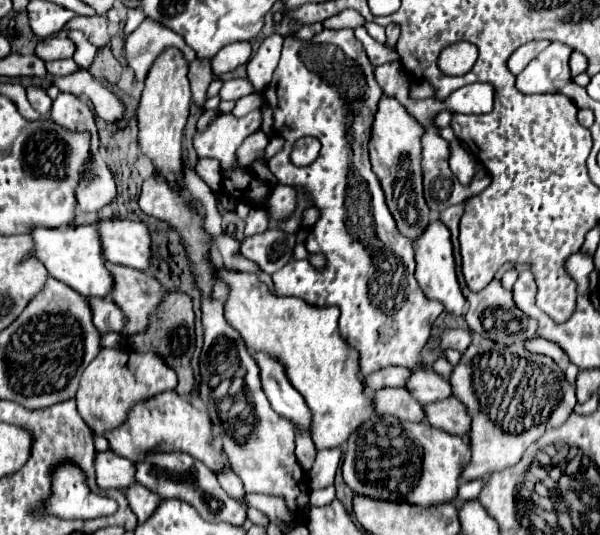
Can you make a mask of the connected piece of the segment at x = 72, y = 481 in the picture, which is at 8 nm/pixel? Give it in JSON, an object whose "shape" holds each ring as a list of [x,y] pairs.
{"shape":[[[62,465],[54,473],[54,497],[44,505],[46,513],[64,519],[96,519],[116,513],[116,501],[94,495],[74,465]]]}

